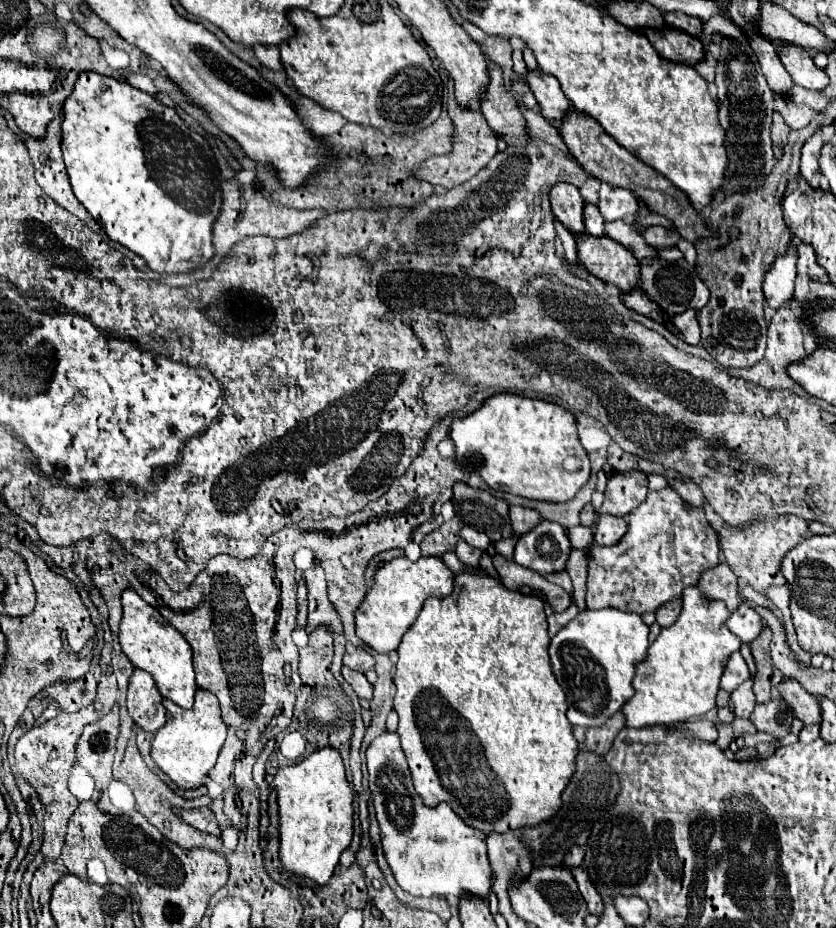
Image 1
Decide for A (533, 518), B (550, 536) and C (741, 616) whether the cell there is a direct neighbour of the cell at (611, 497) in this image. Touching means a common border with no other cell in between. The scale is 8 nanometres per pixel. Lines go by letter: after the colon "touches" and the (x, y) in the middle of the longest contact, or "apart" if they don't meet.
A: apart
B: apart
C: apart

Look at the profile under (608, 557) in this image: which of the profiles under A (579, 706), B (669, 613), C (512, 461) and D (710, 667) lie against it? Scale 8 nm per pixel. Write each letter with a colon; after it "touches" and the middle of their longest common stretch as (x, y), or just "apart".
A: touches (616, 609)
B: touches (667, 601)
C: apart
D: touches (686, 587)

